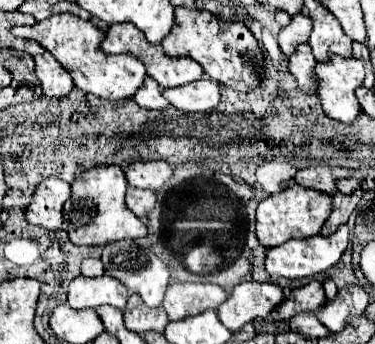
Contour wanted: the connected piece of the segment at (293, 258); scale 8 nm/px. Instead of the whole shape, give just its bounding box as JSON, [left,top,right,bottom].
[266,225,348,279]

